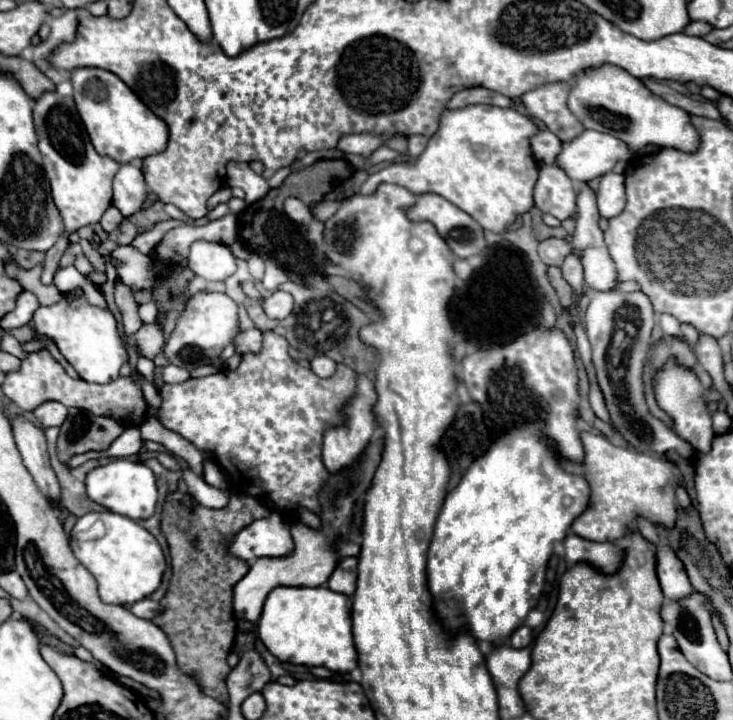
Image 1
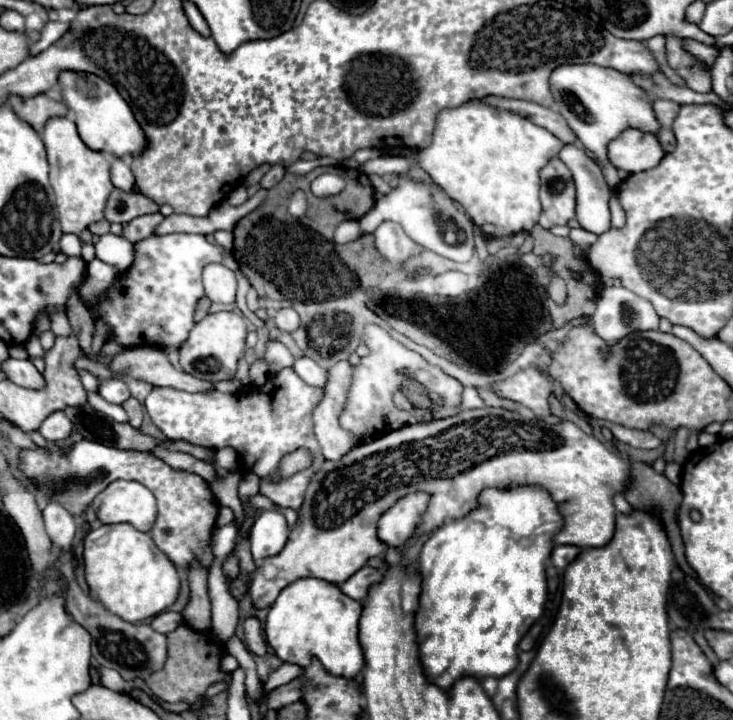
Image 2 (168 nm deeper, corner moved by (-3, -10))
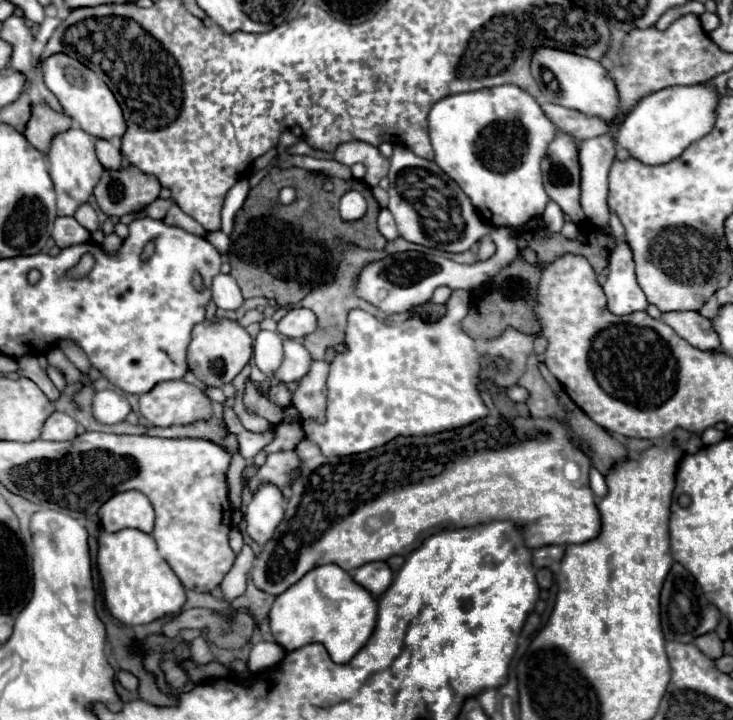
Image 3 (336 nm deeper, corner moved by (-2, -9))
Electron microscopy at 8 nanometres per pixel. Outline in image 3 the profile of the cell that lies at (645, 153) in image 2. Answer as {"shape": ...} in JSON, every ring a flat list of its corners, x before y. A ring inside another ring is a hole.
{"shape":[[708,84,696,86,670,86,644,96,638,106,620,122,616,144,628,150,630,158,648,166,666,164,678,158,696,138,712,130,716,110,716,90]]}

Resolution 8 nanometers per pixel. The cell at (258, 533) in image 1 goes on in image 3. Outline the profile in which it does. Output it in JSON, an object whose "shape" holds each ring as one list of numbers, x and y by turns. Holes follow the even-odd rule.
{"shape":[[260,486,244,514,248,536,258,544,272,540,284,518,284,506,286,502,276,486]]}

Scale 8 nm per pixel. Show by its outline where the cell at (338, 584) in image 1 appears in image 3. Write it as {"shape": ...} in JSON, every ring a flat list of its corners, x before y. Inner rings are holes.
{"shape":[[368,562,368,564,360,566,360,568,352,574,352,578,354,578,362,588,366,588,370,594,378,596,378,594,386,592,388,586,390,586,390,582,392,582,392,572,390,572,390,574,388,574,388,572,390,572,390,568,388,568,386,562]]}

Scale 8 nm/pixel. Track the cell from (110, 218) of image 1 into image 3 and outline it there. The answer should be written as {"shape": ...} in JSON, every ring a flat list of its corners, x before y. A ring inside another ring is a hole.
{"shape":[[122,168,114,172,106,170,94,190,94,198,100,210,108,216,118,218,146,208,158,198,158,194,160,184,156,178,148,178,136,168]]}

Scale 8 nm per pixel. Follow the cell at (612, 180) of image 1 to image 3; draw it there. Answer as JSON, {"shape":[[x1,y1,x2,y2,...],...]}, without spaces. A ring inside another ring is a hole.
{"shape":[[616,240,616,246,610,254,608,280,602,290,608,298,608,310,616,316,648,310,648,300,636,282,632,250,622,240]]}

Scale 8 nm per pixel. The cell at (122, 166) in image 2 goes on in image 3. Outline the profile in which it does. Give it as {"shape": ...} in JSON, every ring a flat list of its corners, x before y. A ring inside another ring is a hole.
{"shape":[[96,140,96,156,106,170,120,170,122,168,122,156,120,156,120,150,114,142]]}

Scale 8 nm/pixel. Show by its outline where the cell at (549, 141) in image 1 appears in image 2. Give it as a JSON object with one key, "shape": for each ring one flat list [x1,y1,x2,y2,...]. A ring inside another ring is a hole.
{"shape":[[565,145,557,155,573,173,573,181,577,187,577,221,585,231,609,231,611,229,611,213,609,213,609,195,611,189,605,183,601,167,593,161,585,149,575,145]]}

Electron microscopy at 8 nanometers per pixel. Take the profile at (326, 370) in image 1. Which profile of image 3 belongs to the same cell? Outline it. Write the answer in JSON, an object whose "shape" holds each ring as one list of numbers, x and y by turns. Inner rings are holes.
{"shape":[[284,340,284,362,278,368,276,376,284,384,294,384,300,378,304,378,304,374,308,374,310,364,312,356,302,344,298,344,296,340]]}

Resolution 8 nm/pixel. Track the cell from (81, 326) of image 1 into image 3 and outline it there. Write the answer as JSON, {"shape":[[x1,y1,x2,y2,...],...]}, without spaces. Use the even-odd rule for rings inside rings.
{"shape":[[100,390,94,396,92,410,94,410,94,418,98,422,116,424,116,422,122,422,126,418,126,414,130,412,130,404,116,390]]}

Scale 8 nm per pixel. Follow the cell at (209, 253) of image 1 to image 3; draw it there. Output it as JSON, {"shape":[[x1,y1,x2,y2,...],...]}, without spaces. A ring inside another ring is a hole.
{"shape":[[220,272,214,276,214,280,212,280,212,302,224,310,236,310,242,306,244,298,240,294,236,280,230,274]]}

